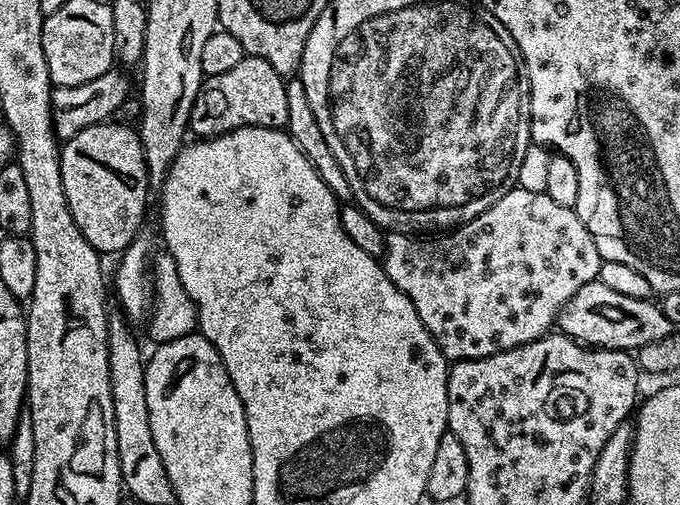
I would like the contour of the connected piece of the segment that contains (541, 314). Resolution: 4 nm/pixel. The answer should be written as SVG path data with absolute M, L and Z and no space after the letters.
M519 187L512 188L505 196L498 198L498 202L494 202L494 206L490 206L474 219L466 220L463 224L453 227L447 234L440 234L435 238L417 238L407 232L389 231L384 245L382 263L390 282L394 282L394 286L398 286L398 290L402 290L402 294L406 294L406 298L410 298L410 302L414 302L414 310L418 310L418 318L422 318L426 330L430 330L434 342L450 362L486 358L490 354L517 348L526 342L534 342L540 336L549 335L551 328L548 327L551 324L553 327L557 323L560 307L575 292L582 290L582 286L597 279L601 275L600 267L602 267L598 246L594 246L594 238L590 234L590 230L586 230L586 226L578 218L575 208L558 206L558 202L554 202L554 198L550 198L546 192L534 193Z

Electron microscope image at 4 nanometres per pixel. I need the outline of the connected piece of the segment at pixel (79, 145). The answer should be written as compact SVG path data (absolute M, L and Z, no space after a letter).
M103 122L86 129L73 137L65 139L60 149L62 166L62 186L66 190L66 202L78 230L94 246L97 252L120 254L141 235L140 227L144 224L144 215L148 212L148 163L144 157L144 146L140 133L131 123Z

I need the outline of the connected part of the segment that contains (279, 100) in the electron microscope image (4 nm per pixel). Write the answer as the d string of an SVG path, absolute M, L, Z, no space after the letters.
M244 55L226 74L214 74L200 85L192 107L191 131L197 137L221 136L239 128L284 128L288 123L286 80L266 58Z

